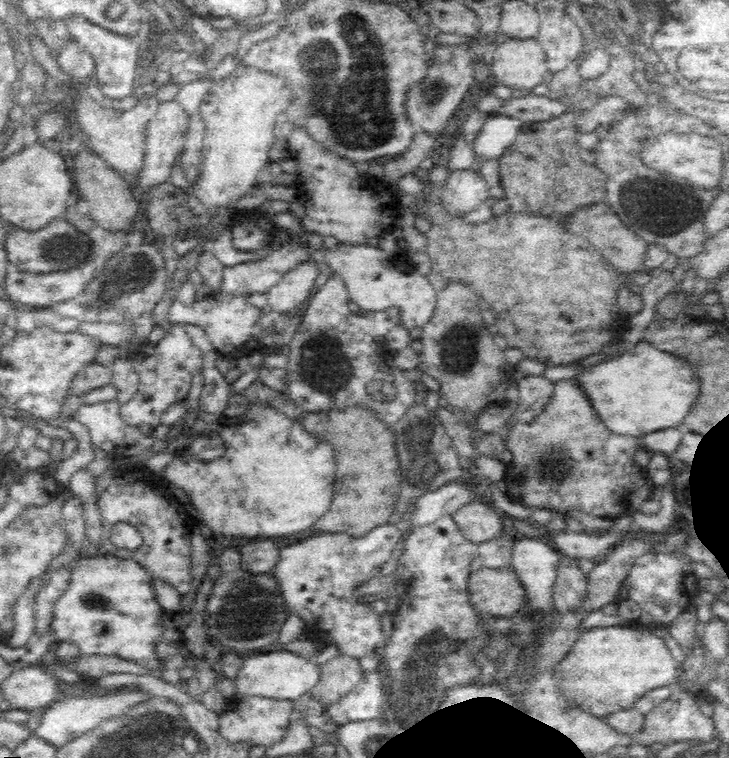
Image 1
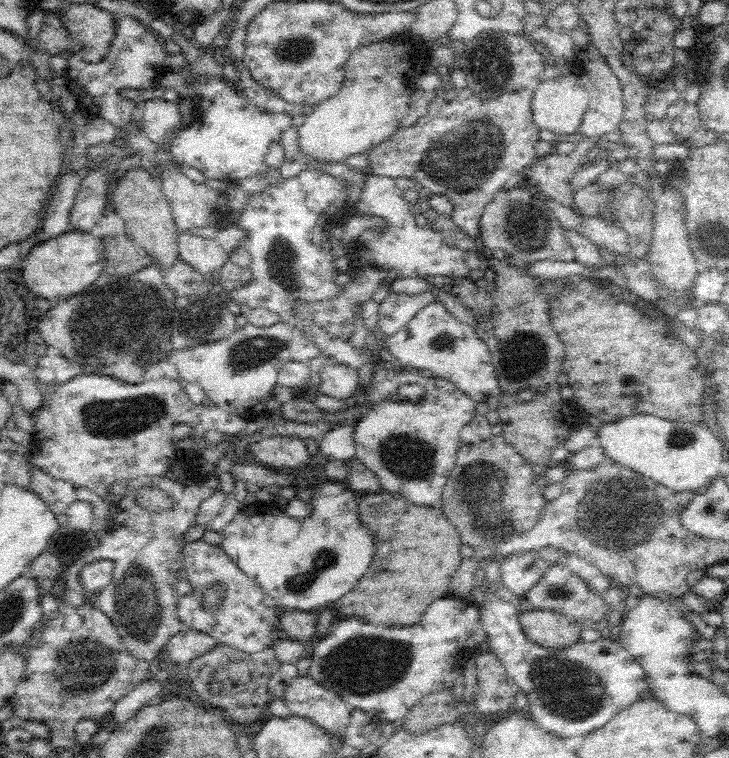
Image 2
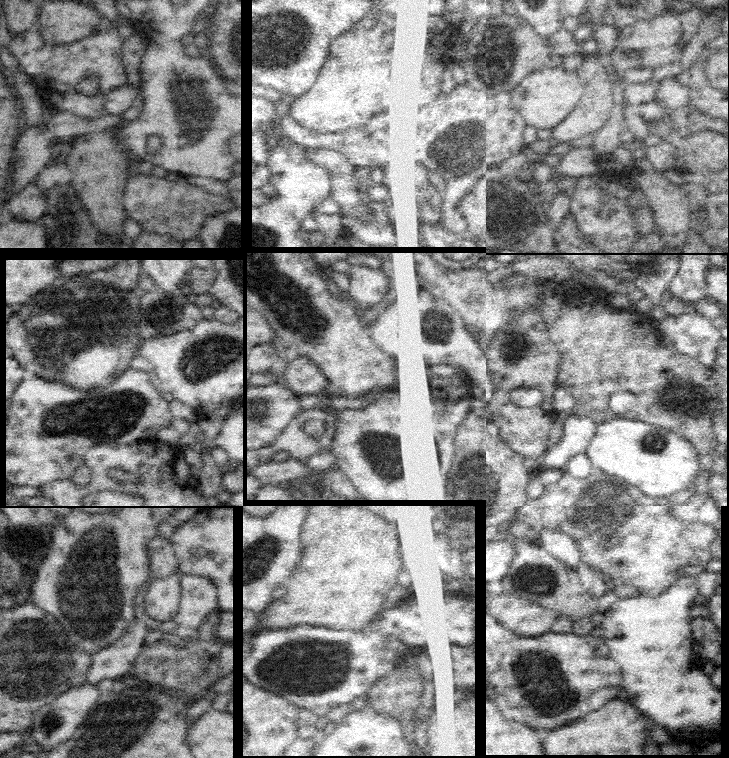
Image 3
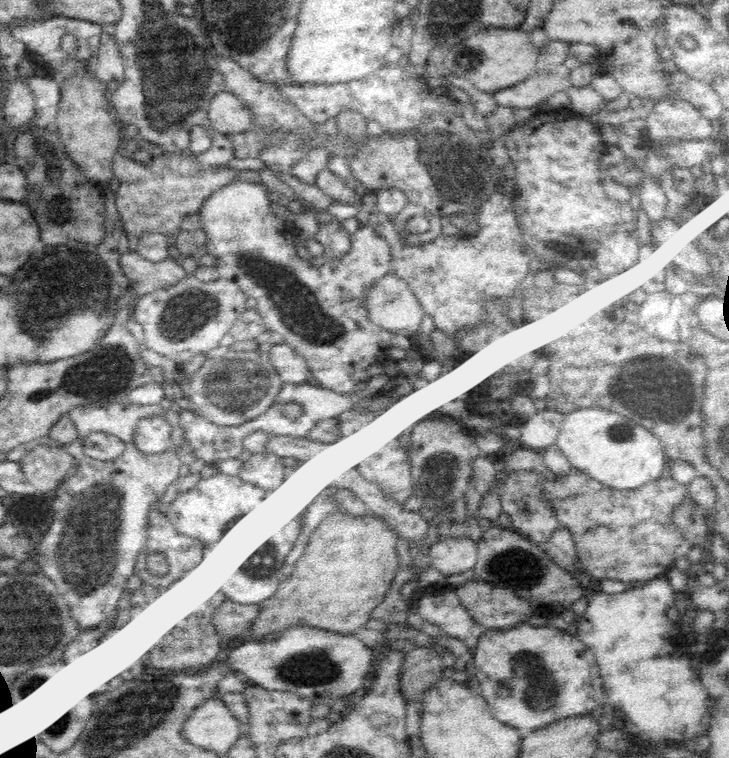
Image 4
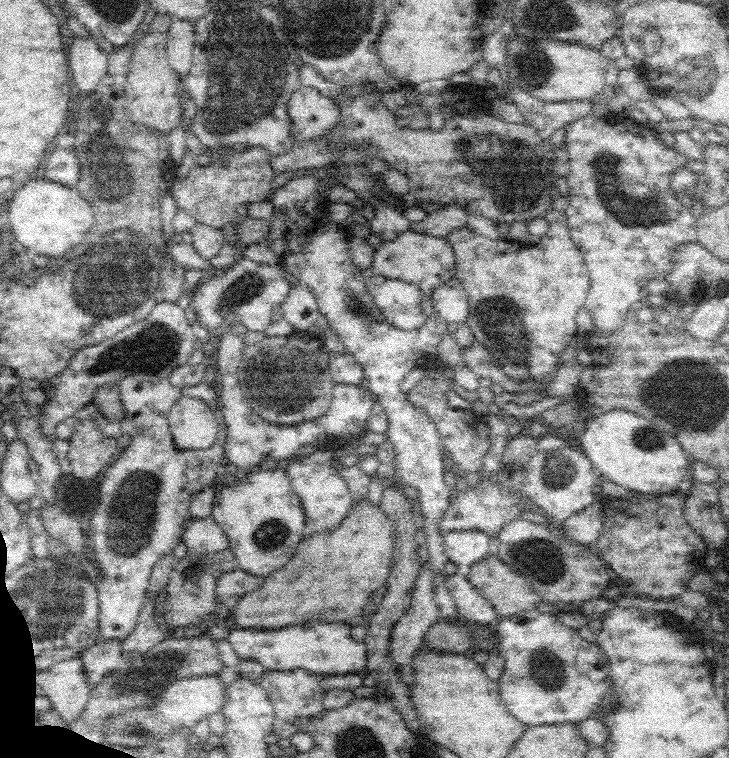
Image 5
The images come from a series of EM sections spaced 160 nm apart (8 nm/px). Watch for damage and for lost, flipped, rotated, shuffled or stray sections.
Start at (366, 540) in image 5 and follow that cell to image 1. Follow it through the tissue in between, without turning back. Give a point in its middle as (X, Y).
(367, 462)

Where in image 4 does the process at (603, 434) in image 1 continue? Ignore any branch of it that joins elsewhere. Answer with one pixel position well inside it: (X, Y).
(630, 535)

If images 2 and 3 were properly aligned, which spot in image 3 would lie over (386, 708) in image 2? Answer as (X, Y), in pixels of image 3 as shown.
(335, 701)

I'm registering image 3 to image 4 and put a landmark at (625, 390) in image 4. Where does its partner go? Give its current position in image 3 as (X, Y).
(652, 404)

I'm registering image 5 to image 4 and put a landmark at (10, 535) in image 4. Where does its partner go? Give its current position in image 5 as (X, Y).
(47, 513)

